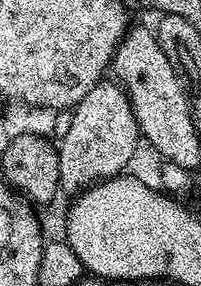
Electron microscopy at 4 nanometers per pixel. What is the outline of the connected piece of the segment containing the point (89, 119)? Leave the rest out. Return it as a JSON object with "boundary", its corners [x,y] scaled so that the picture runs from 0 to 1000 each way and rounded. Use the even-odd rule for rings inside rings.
{"boundary":[[[557,280],[468,297],[418,350],[388,357],[353,406],[348,441],[289,503],[294,654],[313,675],[388,678],[458,647],[602,612],[662,552],[687,497],[697,510],[701,469],[622,315]]]}

